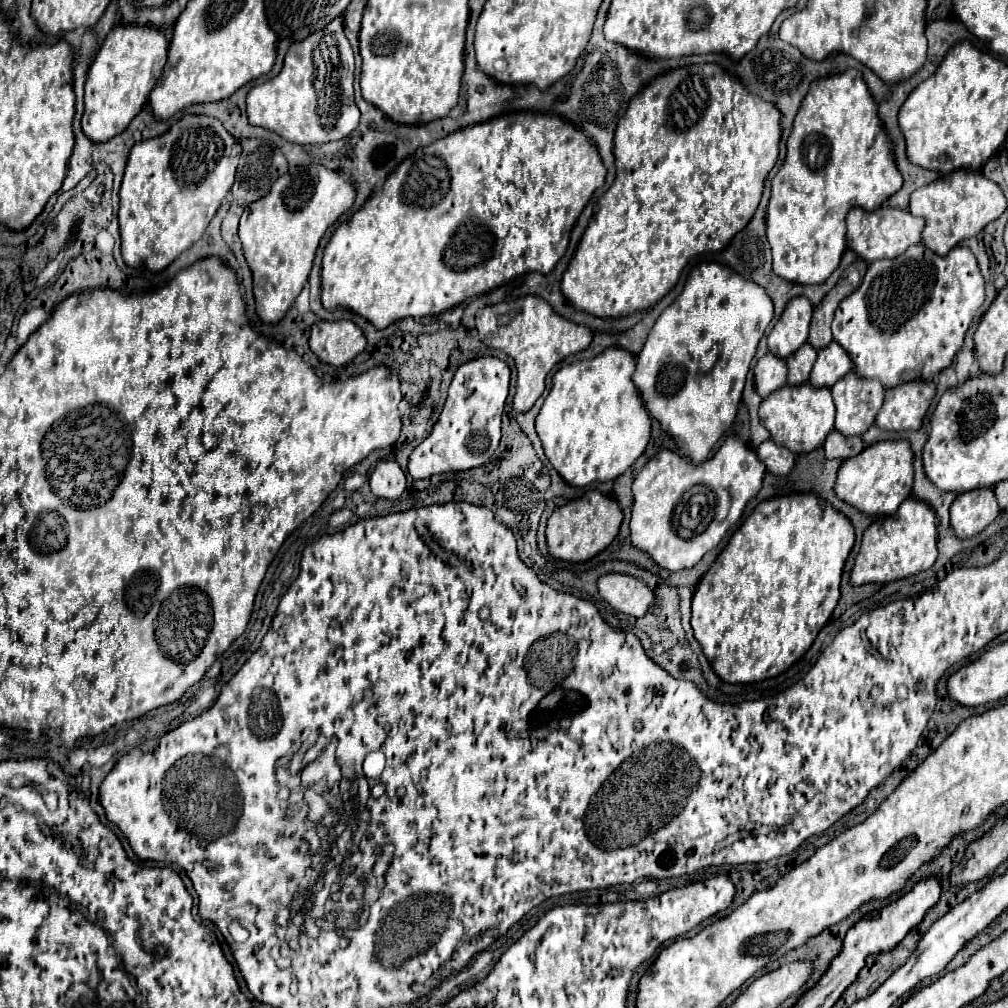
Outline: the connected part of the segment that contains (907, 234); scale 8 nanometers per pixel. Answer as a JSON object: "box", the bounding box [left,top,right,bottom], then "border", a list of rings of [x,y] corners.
{"box":[847,206,925,262],"border":[[[881,206],[873,212],[867,212],[863,208],[851,208],[851,212],[847,214],[847,246],[865,262],[895,258],[903,254],[909,246],[921,242],[923,228],[925,228],[923,218],[913,216],[909,210]]]}

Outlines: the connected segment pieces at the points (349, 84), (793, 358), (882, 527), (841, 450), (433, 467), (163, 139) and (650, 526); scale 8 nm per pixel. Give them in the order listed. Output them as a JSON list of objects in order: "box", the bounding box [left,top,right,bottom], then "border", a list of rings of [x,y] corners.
[{"box":[247,18,359,144],"border":[[[335,18],[335,22],[325,30],[307,36],[303,42],[295,42],[285,56],[283,70],[275,78],[251,88],[247,94],[247,118],[253,126],[267,128],[293,144],[325,144],[331,140],[343,140],[359,124],[359,108],[353,100],[353,70],[353,50],[343,34],[343,20]]]},{"box":[787,344,817,386],"border":[[[803,344],[795,354],[791,354],[787,362],[787,384],[797,386],[809,380],[809,372],[817,360],[817,350],[809,344]]]},{"box":[851,498,937,584],"border":[[[907,498],[895,516],[875,520],[863,534],[861,550],[851,570],[851,584],[893,582],[931,568],[937,560],[937,518],[931,506],[917,498]]]},{"box":[823,430,865,460],"border":[[[831,430],[823,442],[823,450],[825,450],[825,458],[827,460],[847,460],[857,456],[861,450],[865,448],[863,440],[859,436],[855,438],[843,438],[843,434],[839,434],[837,430]]]},{"box":[407,356,509,478],"border":[[[493,356],[475,358],[457,368],[443,414],[433,426],[431,434],[411,452],[407,470],[411,478],[429,478],[431,474],[459,472],[485,464],[499,446],[501,414],[509,394],[509,366]]]},{"box":[121,116,241,270],"border":[[[185,116],[167,134],[131,148],[121,184],[121,252],[127,266],[165,270],[183,250],[203,236],[223,198],[229,194],[241,144],[211,116]]]},{"box":[631,436,765,572],"border":[[[729,436],[715,452],[715,456],[701,464],[691,464],[671,450],[661,450],[643,466],[643,470],[633,480],[631,544],[649,554],[659,568],[671,572],[693,568],[703,558],[703,554],[713,550],[729,532],[729,528],[739,522],[747,502],[761,490],[763,474],[765,466],[757,460],[753,448],[743,444],[737,436]]]}]

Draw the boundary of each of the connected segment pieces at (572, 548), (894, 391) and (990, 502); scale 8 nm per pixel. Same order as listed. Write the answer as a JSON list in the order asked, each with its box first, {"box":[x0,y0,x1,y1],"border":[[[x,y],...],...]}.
[{"box":[547,490,623,562],"border":[[[597,490],[585,492],[581,498],[571,500],[565,506],[557,508],[547,520],[549,554],[565,562],[587,562],[613,542],[613,538],[619,532],[621,520],[623,520],[623,512],[613,498]]]},{"box":[875,382,933,430],"border":[[[905,382],[889,388],[875,424],[881,430],[919,430],[933,396],[933,382]]]},{"box":[951,488,999,538],"border":[[[991,488],[959,494],[951,504],[951,526],[959,538],[973,538],[999,516],[999,504]]]}]

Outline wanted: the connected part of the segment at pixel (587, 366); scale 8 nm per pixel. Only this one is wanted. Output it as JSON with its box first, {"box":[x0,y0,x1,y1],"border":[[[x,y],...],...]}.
{"box":[537,348,651,484],"border":[[[607,348],[591,360],[565,364],[555,372],[551,392],[537,414],[537,434],[551,466],[567,484],[615,480],[643,454],[651,436],[651,418],[633,386],[633,370],[633,354]]]}

